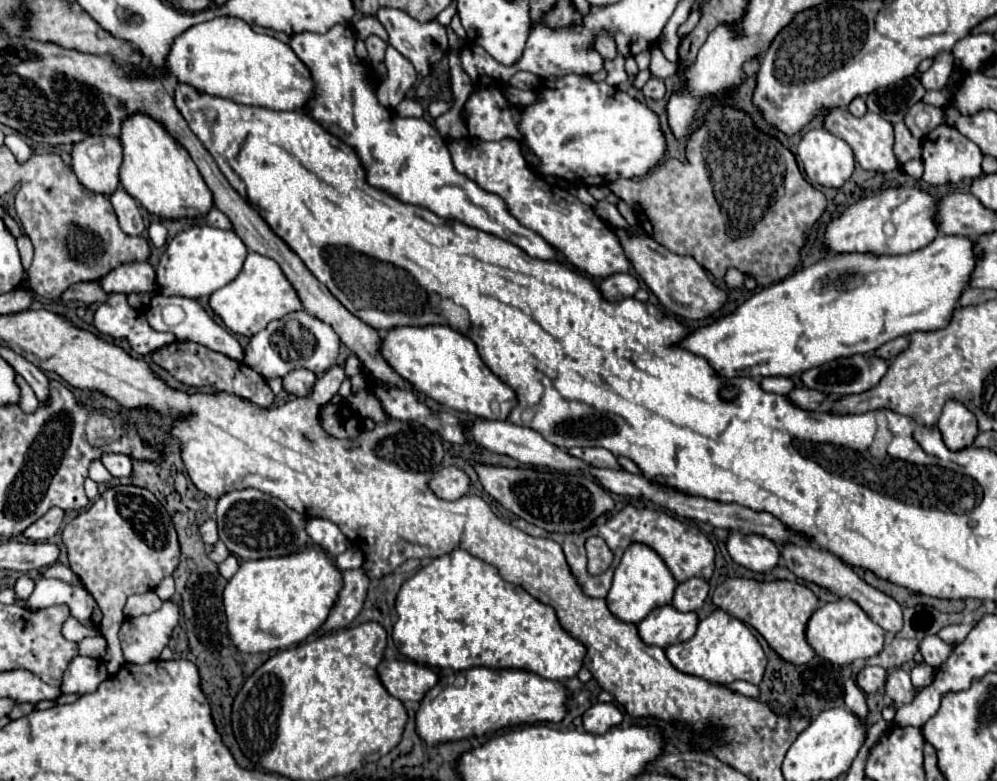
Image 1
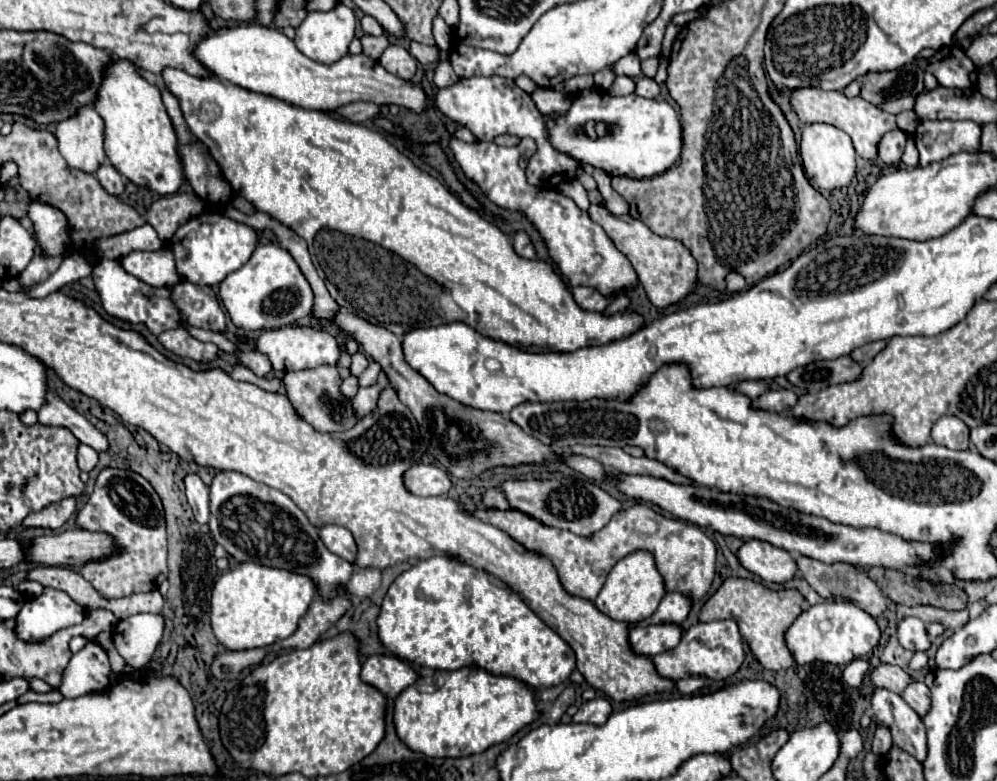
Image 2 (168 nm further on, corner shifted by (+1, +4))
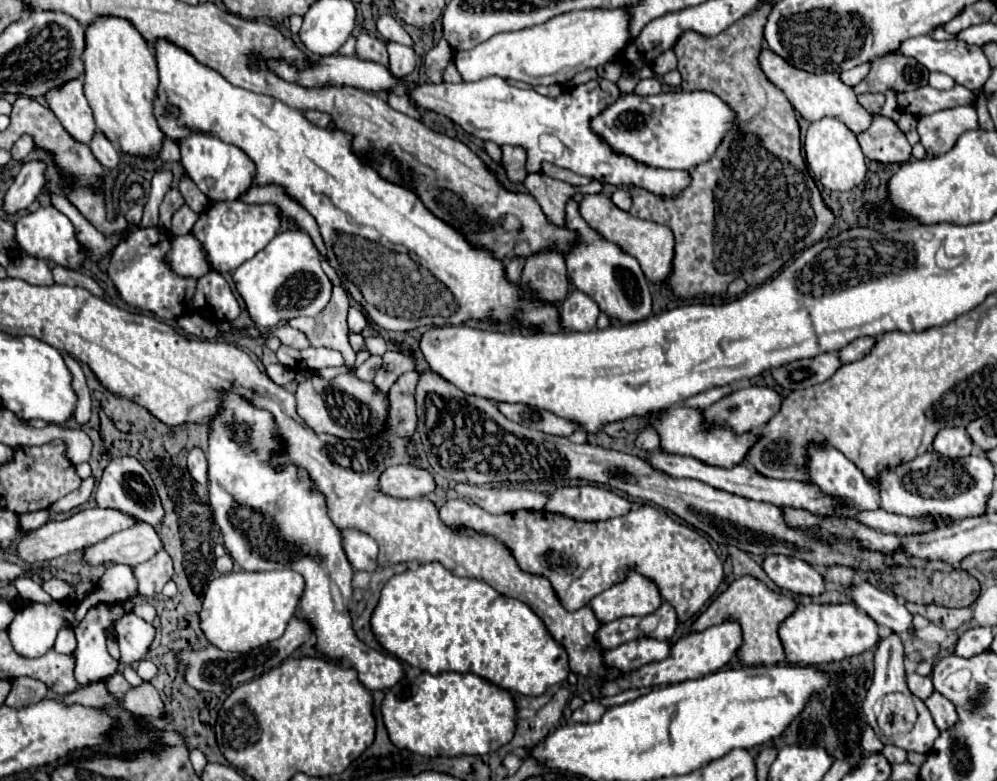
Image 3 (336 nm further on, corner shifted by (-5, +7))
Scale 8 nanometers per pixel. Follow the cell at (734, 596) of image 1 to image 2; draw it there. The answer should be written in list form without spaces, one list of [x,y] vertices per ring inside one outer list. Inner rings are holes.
[[[728,577],[720,589],[704,603],[700,611],[700,621],[714,621],[714,619],[734,619],[740,627],[742,637],[748,641],[754,657],[770,671],[790,669],[796,661],[792,651],[786,645],[786,631],[802,613],[804,597],[798,589],[770,589],[762,583]]]

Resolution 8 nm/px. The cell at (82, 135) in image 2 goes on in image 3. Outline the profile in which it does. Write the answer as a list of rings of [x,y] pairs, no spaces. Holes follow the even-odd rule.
[[[82,78],[68,80],[66,84],[48,90],[44,94],[44,100],[70,136],[84,144],[92,140],[92,134],[96,132],[96,122],[82,90]]]

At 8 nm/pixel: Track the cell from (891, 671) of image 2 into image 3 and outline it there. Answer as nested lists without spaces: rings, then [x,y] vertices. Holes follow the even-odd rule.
[[[912,672],[912,674],[906,674],[906,678],[908,678],[910,692],[912,692],[914,696],[918,696],[920,700],[926,700],[926,698],[930,698],[930,694],[934,692],[934,686],[932,686],[932,680],[930,680],[930,678],[918,676],[916,672]]]

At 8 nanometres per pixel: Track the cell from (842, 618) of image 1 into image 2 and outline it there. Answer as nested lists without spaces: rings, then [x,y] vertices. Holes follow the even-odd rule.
[[[826,601],[808,607],[786,631],[786,643],[798,665],[810,661],[824,661],[834,665],[846,665],[856,657],[868,655],[880,641],[880,629],[876,619],[850,601]]]

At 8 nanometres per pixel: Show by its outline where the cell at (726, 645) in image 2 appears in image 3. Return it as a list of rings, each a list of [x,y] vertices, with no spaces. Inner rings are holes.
[[[722,622],[718,626],[706,628],[704,632],[690,632],[672,644],[666,660],[646,664],[646,666],[642,666],[630,674],[622,674],[622,676],[612,678],[612,680],[602,678],[600,692],[604,696],[612,696],[612,694],[620,694],[620,692],[630,690],[630,688],[642,688],[642,686],[644,688],[658,688],[658,686],[678,684],[684,680],[694,680],[694,678],[712,674],[712,672],[720,670],[736,654],[740,644],[742,644],[742,630],[736,622]]]

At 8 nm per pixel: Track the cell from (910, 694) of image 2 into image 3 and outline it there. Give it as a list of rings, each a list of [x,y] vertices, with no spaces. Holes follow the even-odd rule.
[[[934,692],[934,694],[932,694],[928,700],[924,700],[924,702],[926,702],[928,710],[932,712],[932,718],[934,718],[934,722],[936,722],[936,726],[938,726],[940,732],[952,728],[952,726],[958,722],[958,714],[956,714],[954,704],[952,704],[950,700],[946,700],[942,694]]]

